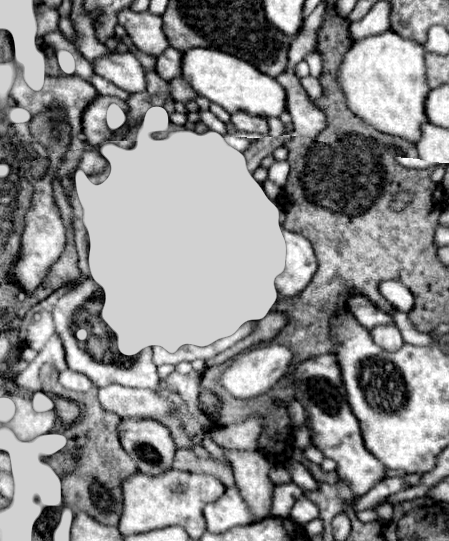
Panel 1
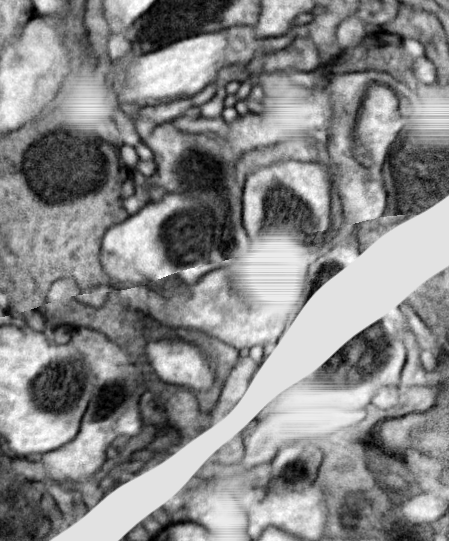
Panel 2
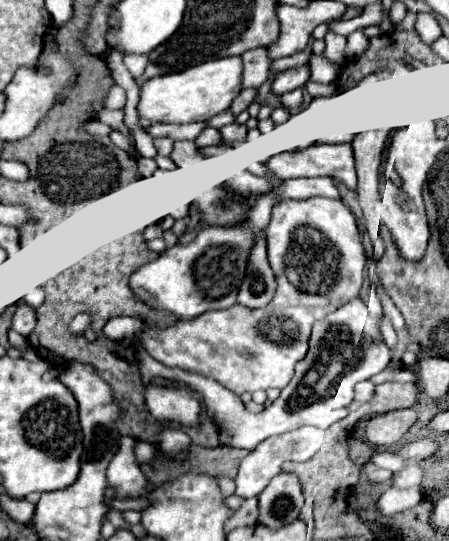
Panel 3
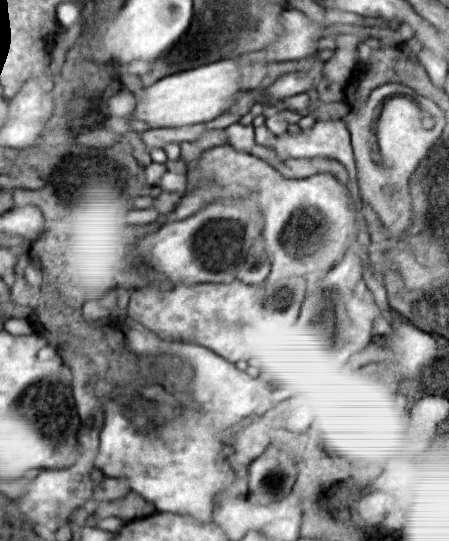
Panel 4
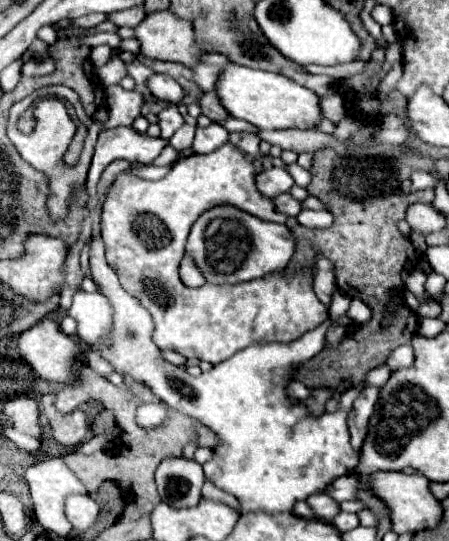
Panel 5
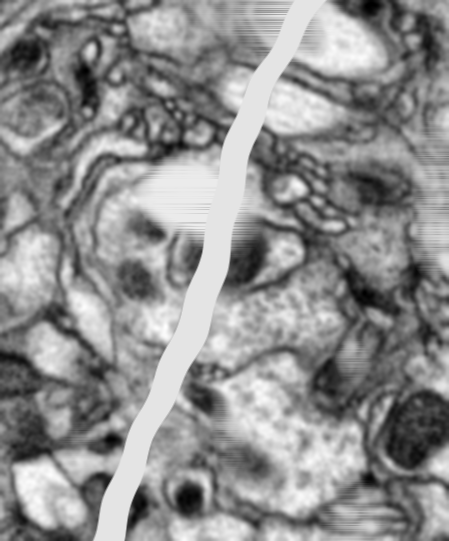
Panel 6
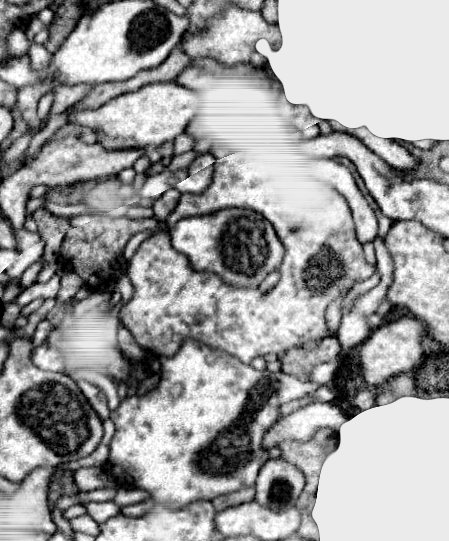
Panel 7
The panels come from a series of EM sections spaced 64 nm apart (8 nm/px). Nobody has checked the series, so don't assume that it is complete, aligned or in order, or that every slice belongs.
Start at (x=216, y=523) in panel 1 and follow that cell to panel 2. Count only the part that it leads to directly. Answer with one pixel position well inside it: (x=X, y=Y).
(x=210, y=504)

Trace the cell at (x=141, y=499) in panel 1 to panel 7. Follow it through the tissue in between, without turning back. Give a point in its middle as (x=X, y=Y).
(x=249, y=519)

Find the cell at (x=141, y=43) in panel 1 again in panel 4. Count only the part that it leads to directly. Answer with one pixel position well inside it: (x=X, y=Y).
(x=300, y=34)

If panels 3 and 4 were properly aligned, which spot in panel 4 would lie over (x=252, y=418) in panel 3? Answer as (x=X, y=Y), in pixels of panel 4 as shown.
(x=246, y=385)

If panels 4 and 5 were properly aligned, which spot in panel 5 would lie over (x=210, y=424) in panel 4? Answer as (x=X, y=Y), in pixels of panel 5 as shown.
(x=238, y=424)

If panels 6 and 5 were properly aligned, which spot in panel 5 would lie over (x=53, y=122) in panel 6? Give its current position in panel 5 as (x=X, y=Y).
(x=65, y=127)

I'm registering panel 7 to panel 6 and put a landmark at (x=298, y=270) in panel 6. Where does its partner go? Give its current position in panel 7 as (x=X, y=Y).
(x=177, y=257)

